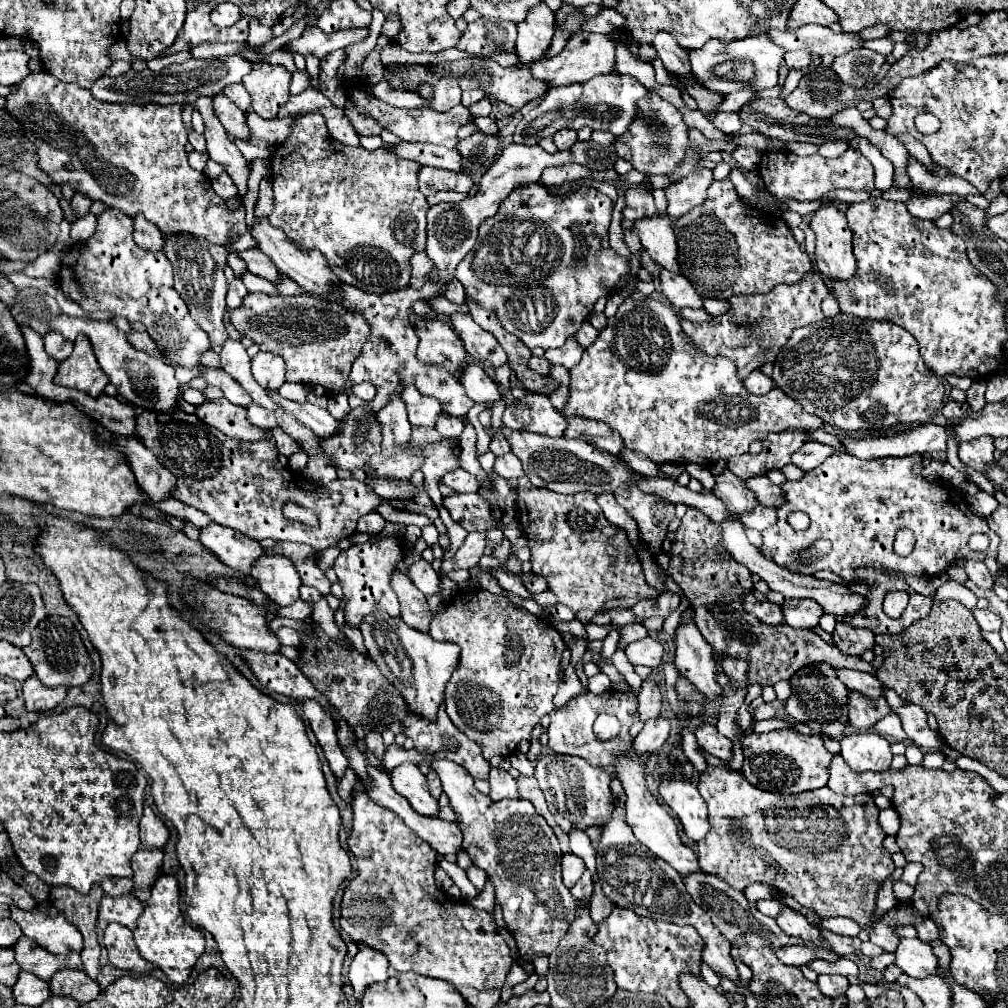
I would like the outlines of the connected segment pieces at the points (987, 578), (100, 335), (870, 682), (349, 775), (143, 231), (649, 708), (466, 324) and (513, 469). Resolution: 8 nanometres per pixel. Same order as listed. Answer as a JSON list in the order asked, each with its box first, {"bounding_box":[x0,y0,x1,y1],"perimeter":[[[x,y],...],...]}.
[{"bounding_box":[965,561,995,589],"perimeter":[[[967,561],[965,563],[965,573],[967,577],[981,589],[993,589],[995,583],[993,583],[993,575],[989,573],[989,569],[985,567],[985,563],[981,561]]]},{"bounding_box":[51,315,181,413],"perimeter":[[[61,315],[61,317],[57,317],[57,321],[53,321],[51,329],[59,331],[69,341],[75,341],[75,337],[79,333],[87,335],[91,345],[93,345],[93,351],[95,351],[95,357],[97,357],[101,369],[105,371],[109,381],[113,385],[117,385],[119,395],[125,397],[129,403],[145,407],[145,409],[157,409],[157,411],[163,411],[163,413],[177,409],[177,401],[181,399],[181,393],[179,393],[179,383],[175,379],[173,367],[159,361],[159,359],[149,357],[147,353],[143,353],[139,349],[135,349],[127,341],[127,335],[121,329],[117,329],[113,323],[95,321],[95,319],[89,319],[89,317],[79,319],[79,317]]]},{"bounding_box":[837,669,885,701],"perimeter":[[[837,669],[837,677],[851,691],[861,693],[861,697],[869,697],[869,701],[873,701],[873,697],[885,697],[883,685],[871,673],[861,673],[861,671],[853,671],[853,669]]]},{"bounding_box":[337,769,357,803],"perimeter":[[[347,769],[343,773],[343,777],[337,779],[337,791],[339,791],[341,799],[345,799],[347,803],[351,801],[351,795],[353,795],[353,789],[355,789],[355,779],[357,779],[357,775],[353,773],[353,769]]]},{"bounding_box":[133,217,165,251],"perimeter":[[[133,217],[135,221],[135,243],[145,249],[145,251],[161,251],[165,237],[159,233],[159,229],[155,225],[151,225],[149,221],[145,221],[145,217]]]},{"bounding_box":[637,681,663,721],"perimeter":[[[643,681],[643,687],[637,693],[637,699],[639,699],[639,719],[641,721],[647,721],[647,719],[653,719],[659,715],[663,695],[661,695],[661,689],[657,683]]]},{"bounding_box":[451,313,507,369],"perimeter":[[[453,313],[451,325],[459,333],[459,337],[465,341],[465,349],[469,357],[479,365],[489,365],[493,369],[501,367],[507,357],[497,339],[491,333],[485,333],[471,317],[469,313]]]},{"bounding_box":[495,453,523,479],"perimeter":[[[505,453],[501,457],[497,457],[495,461],[495,473],[505,477],[505,479],[517,479],[523,475],[521,471],[521,461],[513,455],[513,453]]]}]

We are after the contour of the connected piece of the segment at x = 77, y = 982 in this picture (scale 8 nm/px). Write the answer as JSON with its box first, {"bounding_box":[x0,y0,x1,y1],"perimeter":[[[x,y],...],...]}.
{"bounding_box":[51,969,99,1003],"perimeter":[[[63,969],[57,971],[51,981],[51,993],[53,995],[63,995],[63,997],[73,997],[79,1003],[89,1003],[99,995],[99,983],[89,979],[83,971],[79,969]]]}

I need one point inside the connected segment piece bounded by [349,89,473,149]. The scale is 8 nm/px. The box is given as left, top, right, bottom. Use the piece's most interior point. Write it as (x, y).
(427, 125)

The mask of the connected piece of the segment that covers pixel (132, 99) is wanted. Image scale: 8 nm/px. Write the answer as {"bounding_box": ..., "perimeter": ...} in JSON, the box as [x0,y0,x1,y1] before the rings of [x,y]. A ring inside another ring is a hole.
{"bounding_box":[91,55,251,105],"perimeter":[[[229,55],[229,57],[219,57],[219,59],[189,59],[187,63],[181,65],[169,65],[161,71],[127,71],[125,75],[119,77],[101,77],[93,83],[91,93],[99,101],[107,103],[119,103],[119,105],[133,105],[133,103],[153,103],[153,105],[171,105],[171,103],[189,103],[193,105],[197,97],[207,95],[213,97],[221,93],[227,85],[231,83],[241,83],[241,79],[251,71],[251,63],[243,59],[241,55]]]}

